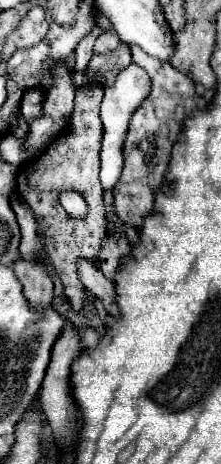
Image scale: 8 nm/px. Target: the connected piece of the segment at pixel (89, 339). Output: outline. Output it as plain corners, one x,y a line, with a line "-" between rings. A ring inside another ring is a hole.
86,329
86,331
80,331
80,339
82,339
84,347
94,347
98,343
98,339
102,339
102,333
96,329

